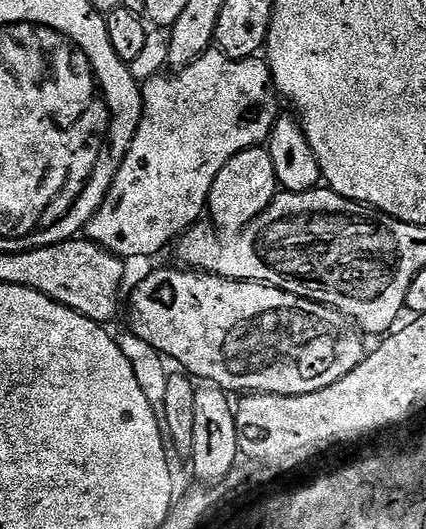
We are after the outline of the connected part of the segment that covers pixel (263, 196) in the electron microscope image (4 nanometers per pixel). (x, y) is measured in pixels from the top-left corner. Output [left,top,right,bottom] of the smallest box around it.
[207,147,276,234]

